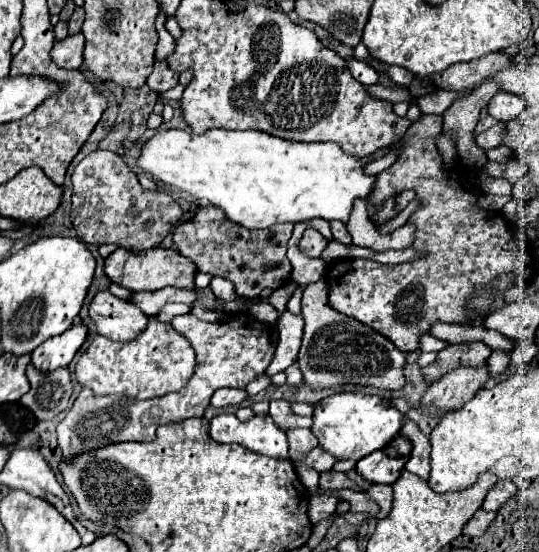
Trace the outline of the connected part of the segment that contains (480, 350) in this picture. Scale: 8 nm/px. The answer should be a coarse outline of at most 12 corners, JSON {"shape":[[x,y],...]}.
{"shape":[[481,342],[449,344],[421,374],[433,384],[461,366],[485,366]]}

